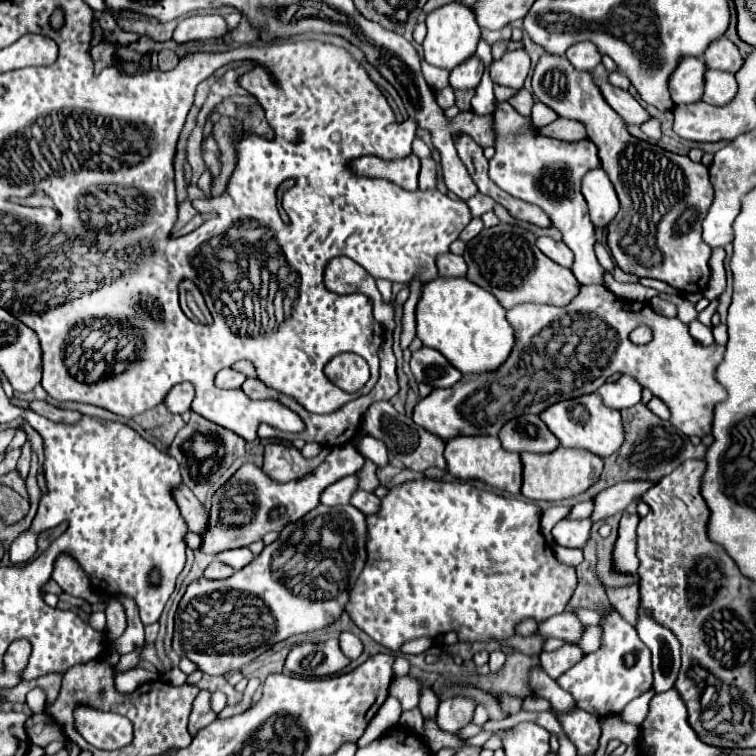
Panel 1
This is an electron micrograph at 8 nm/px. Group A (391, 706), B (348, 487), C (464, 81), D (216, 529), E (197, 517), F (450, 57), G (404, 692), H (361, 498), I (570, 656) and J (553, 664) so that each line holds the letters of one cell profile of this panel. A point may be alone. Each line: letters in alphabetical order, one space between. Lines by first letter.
A
B
C
D
E
F
G
H
I J

